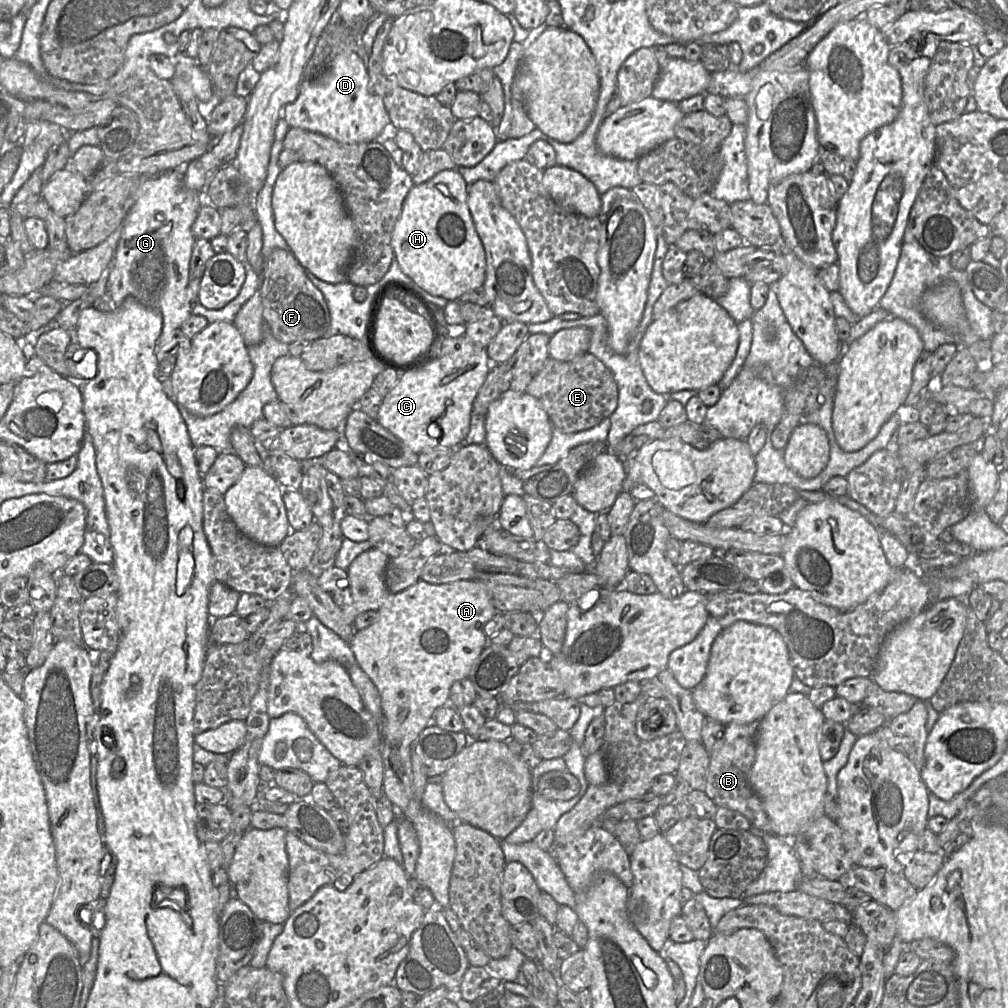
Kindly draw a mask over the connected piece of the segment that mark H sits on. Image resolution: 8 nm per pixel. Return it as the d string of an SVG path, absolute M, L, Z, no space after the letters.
M457 169L443 170L424 183L414 184L403 202L401 214L392 232L391 245L394 251L394 257L403 273L429 294L443 297L449 301L458 300L464 293L482 287L485 282L486 255L467 205L468 187L469 185Z

